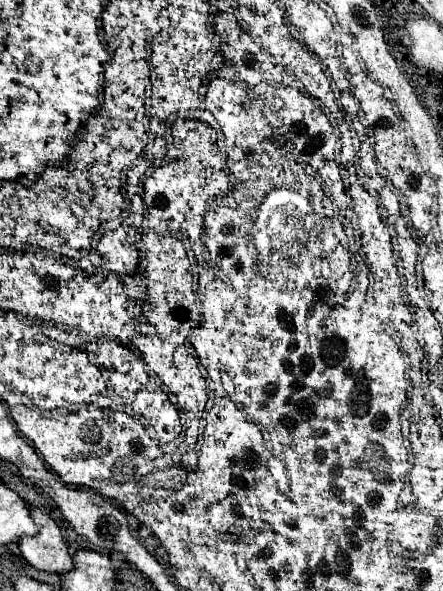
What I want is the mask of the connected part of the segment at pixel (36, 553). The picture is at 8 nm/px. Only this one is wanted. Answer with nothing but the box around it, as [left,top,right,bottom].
[19,509,73,573]

